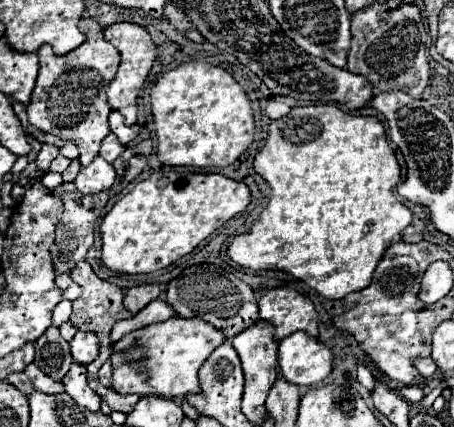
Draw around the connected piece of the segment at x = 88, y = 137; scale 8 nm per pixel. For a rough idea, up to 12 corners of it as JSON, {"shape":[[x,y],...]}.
{"shape":[[102,34],[38,50],[28,122],[74,142],[82,166],[110,132],[120,54]]}

